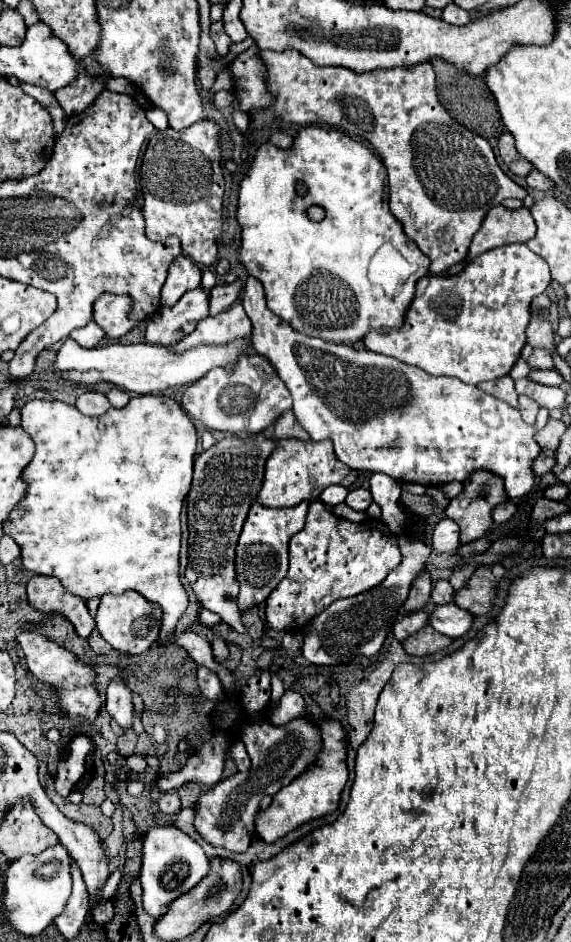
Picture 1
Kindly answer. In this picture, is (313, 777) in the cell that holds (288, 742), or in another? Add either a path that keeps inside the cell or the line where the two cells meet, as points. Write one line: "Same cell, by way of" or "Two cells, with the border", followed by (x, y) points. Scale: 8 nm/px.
Two cells, with the border (273, 797), (283, 787), (290, 785), (303, 771), (306, 771), (317, 762), (317, 755), (319, 755), (322, 749), (321, 730), (317, 723)

